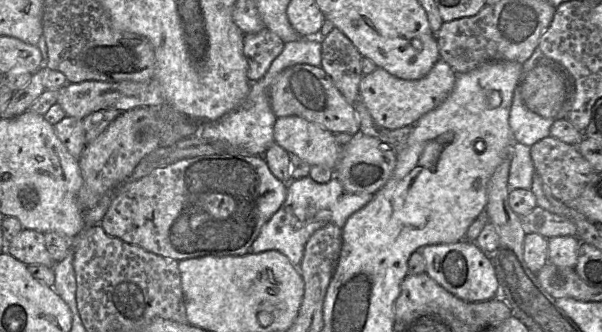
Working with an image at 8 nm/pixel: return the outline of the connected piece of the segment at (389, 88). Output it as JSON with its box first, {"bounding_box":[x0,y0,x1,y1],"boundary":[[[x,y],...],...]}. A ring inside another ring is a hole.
{"bounding_box":[359,58,456,130],"boundary":[[[440,58],[429,73],[419,80],[403,80],[377,67],[374,72],[362,77],[359,84],[359,100],[378,125],[396,130],[413,126],[423,115],[437,108],[451,94],[455,82],[456,73]]]}

